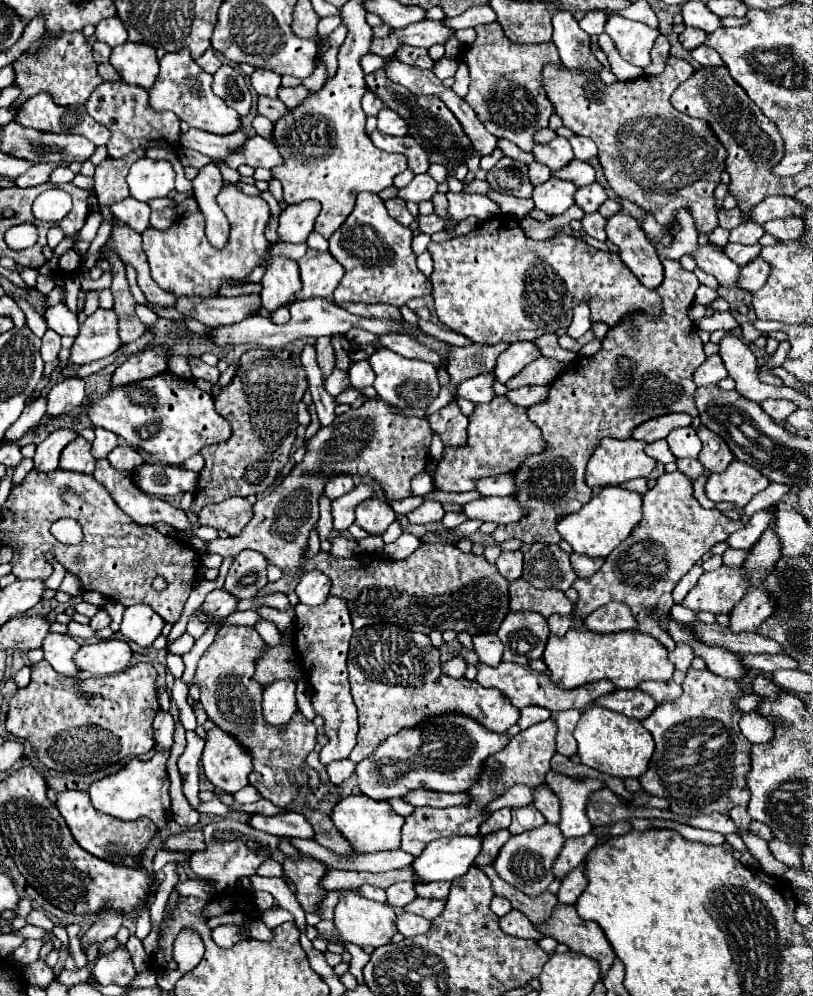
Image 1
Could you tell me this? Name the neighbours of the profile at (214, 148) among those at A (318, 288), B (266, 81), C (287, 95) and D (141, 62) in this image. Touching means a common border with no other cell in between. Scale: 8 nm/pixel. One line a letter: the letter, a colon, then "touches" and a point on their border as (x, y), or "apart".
A: apart
B: apart
C: apart
D: apart

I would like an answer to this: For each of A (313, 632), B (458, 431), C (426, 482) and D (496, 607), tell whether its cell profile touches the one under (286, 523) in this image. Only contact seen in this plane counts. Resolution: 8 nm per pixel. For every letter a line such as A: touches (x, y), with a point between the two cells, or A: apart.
A: apart
B: touches (429, 425)
C: touches (413, 478)
D: touches (298, 570)

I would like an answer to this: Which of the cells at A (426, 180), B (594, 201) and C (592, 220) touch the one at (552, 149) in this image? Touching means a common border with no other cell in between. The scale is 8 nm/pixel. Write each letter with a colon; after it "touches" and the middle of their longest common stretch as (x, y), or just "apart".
A: apart
B: apart
C: apart

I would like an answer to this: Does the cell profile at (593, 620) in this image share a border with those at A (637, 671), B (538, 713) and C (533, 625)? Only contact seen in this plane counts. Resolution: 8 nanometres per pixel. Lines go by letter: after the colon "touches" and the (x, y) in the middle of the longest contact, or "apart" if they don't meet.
A: touches (607, 633)
B: apart
C: apart

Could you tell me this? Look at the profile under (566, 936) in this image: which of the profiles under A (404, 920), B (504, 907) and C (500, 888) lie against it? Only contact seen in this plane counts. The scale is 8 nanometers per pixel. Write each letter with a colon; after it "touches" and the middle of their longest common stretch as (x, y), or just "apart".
A: apart
B: apart
C: touches (549, 916)

